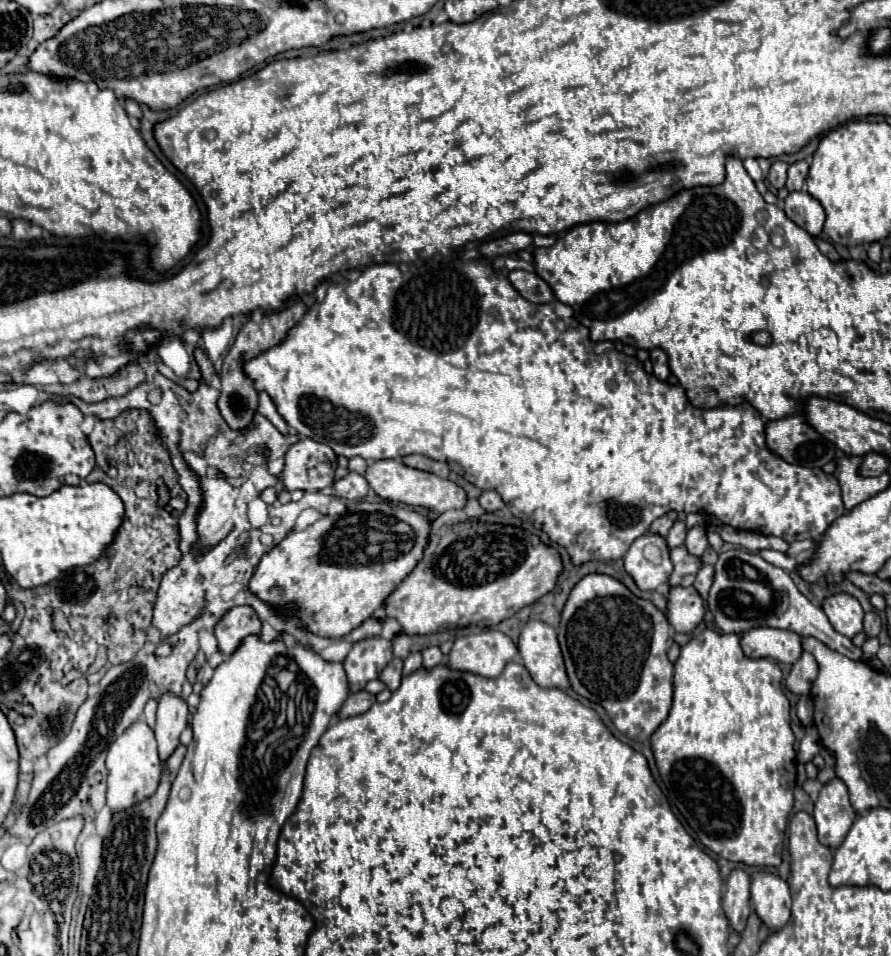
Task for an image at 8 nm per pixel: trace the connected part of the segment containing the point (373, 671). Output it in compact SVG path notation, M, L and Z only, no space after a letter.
M361 639L353 645L349 655L343 661L347 673L349 691L357 693L373 679L379 679L385 665L393 659L391 641L387 639Z

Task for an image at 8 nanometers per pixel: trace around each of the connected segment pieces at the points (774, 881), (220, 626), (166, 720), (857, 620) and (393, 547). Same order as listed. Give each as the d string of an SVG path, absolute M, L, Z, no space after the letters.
M755 873L751 879L751 903L769 931L779 931L791 919L791 893L781 877Z
M247 605L231 609L215 627L219 651L225 653L225 657L229 657L229 655L233 655L233 651L237 651L237 647L241 645L241 639L245 639L245 635L259 635L259 633L261 633L261 621L259 621L257 613Z
M163 695L157 709L157 725L155 725L155 739L161 765L169 759L169 755L179 745L179 735L187 727L187 703L175 695Z
M839 593L823 601L823 611L829 617L835 631L853 639L863 629L863 609L851 595Z
M349 501L343 515L331 517L325 515L307 529L299 533L289 533L279 545L259 561L249 589L263 603L277 607L277 613L285 615L285 605L295 605L301 627L319 635L339 639L349 631L359 627L375 609L383 607L389 593L413 571L413 567L423 557L427 537L431 531L431 521L425 515L419 515L413 509L397 507L395 503L367 503L367 501Z

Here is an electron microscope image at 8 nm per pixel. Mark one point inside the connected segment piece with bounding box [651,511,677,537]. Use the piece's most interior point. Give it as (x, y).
(660, 526)

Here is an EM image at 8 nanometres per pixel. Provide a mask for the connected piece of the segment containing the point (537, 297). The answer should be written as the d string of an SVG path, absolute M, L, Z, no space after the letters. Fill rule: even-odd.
M511 271L509 281L521 293L521 297L529 299L531 303L549 303L553 299L551 287L541 277L537 277L535 273Z

